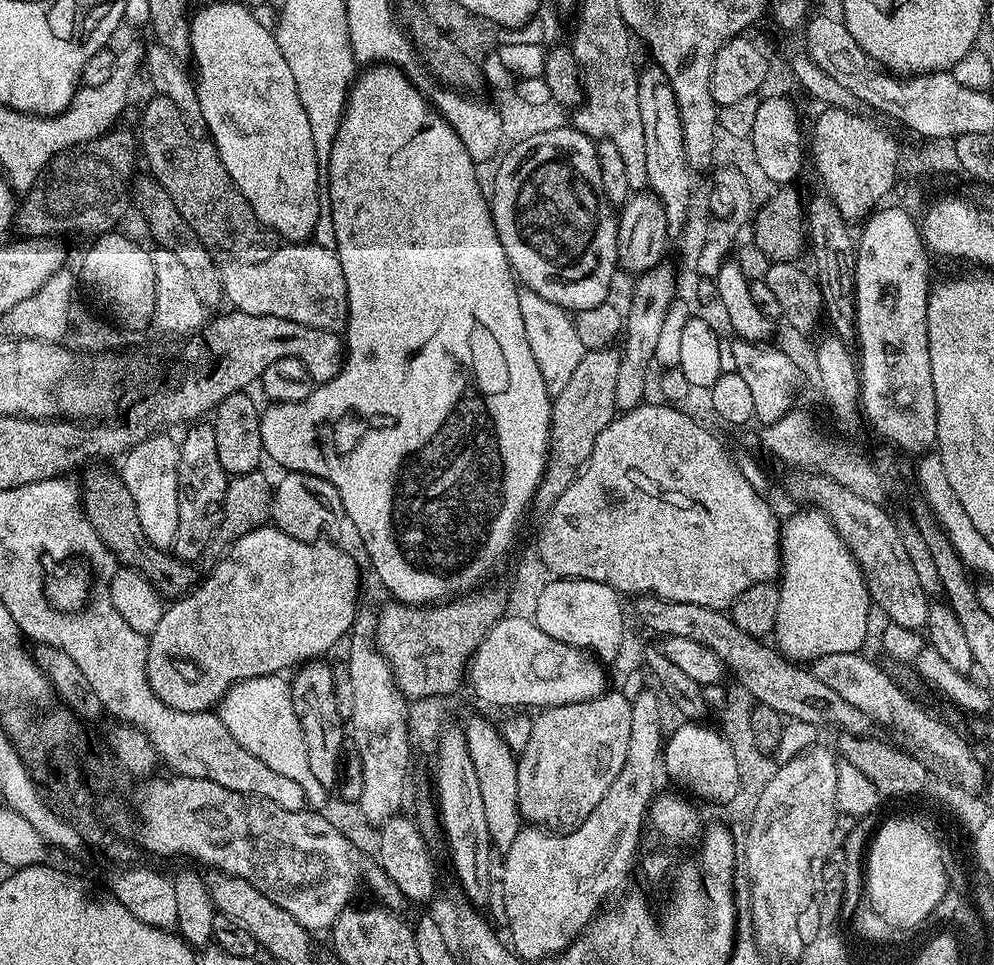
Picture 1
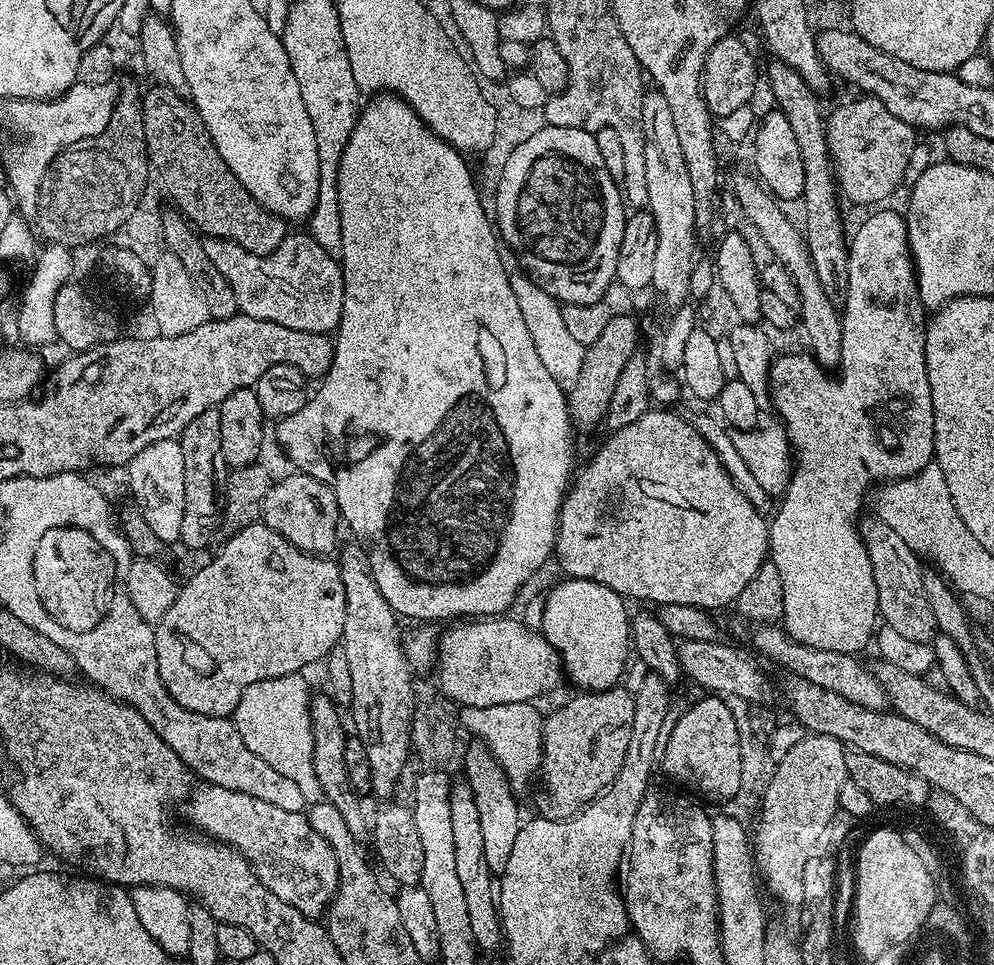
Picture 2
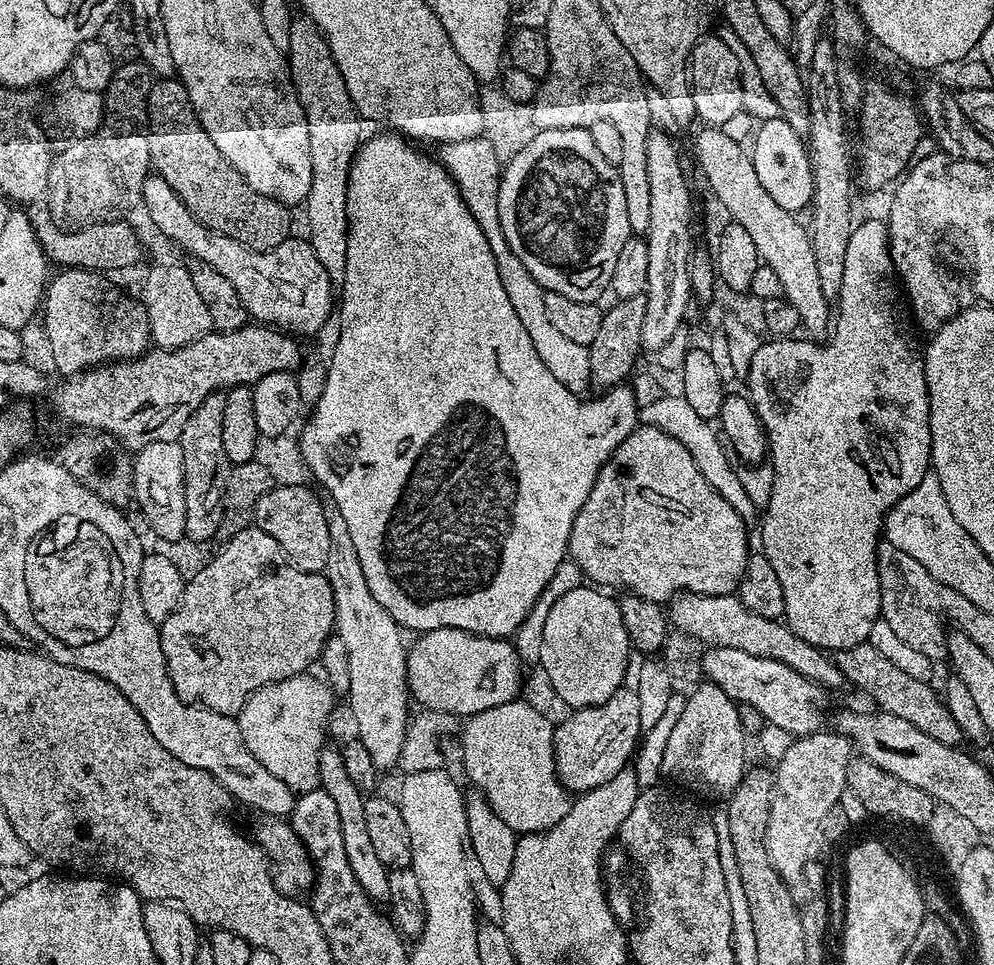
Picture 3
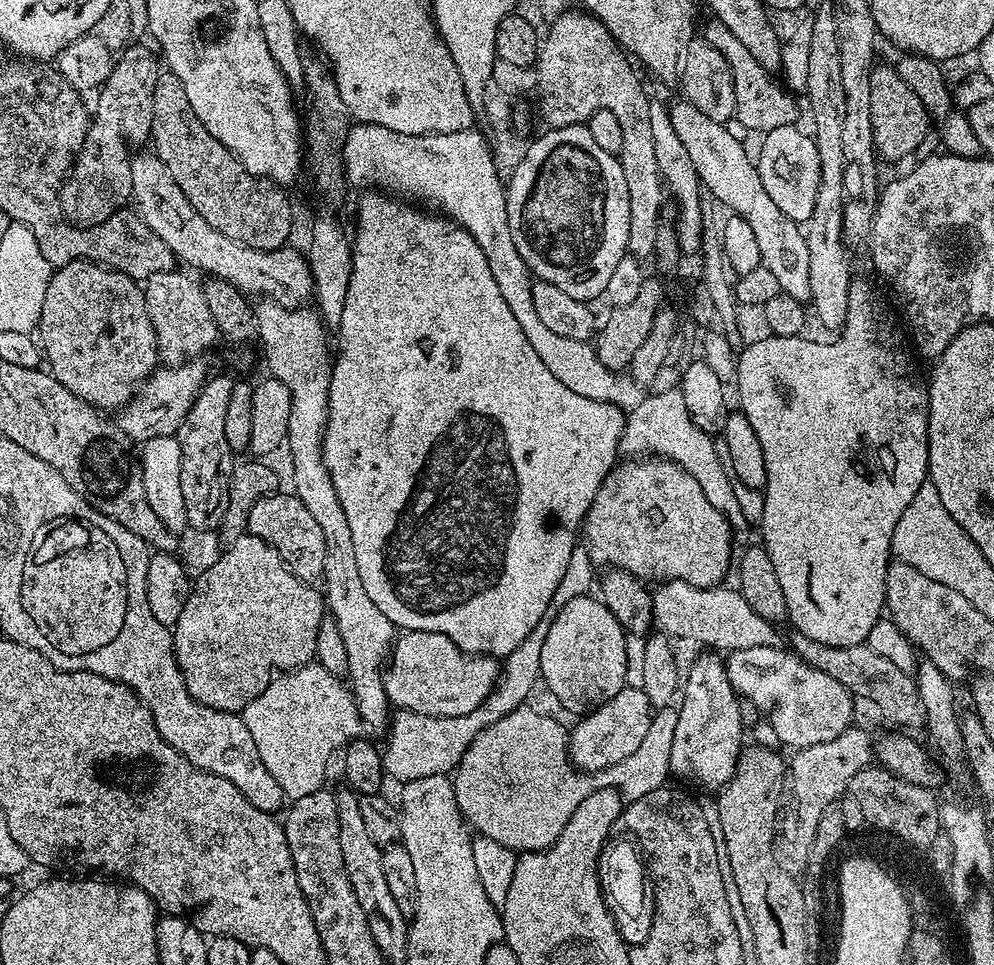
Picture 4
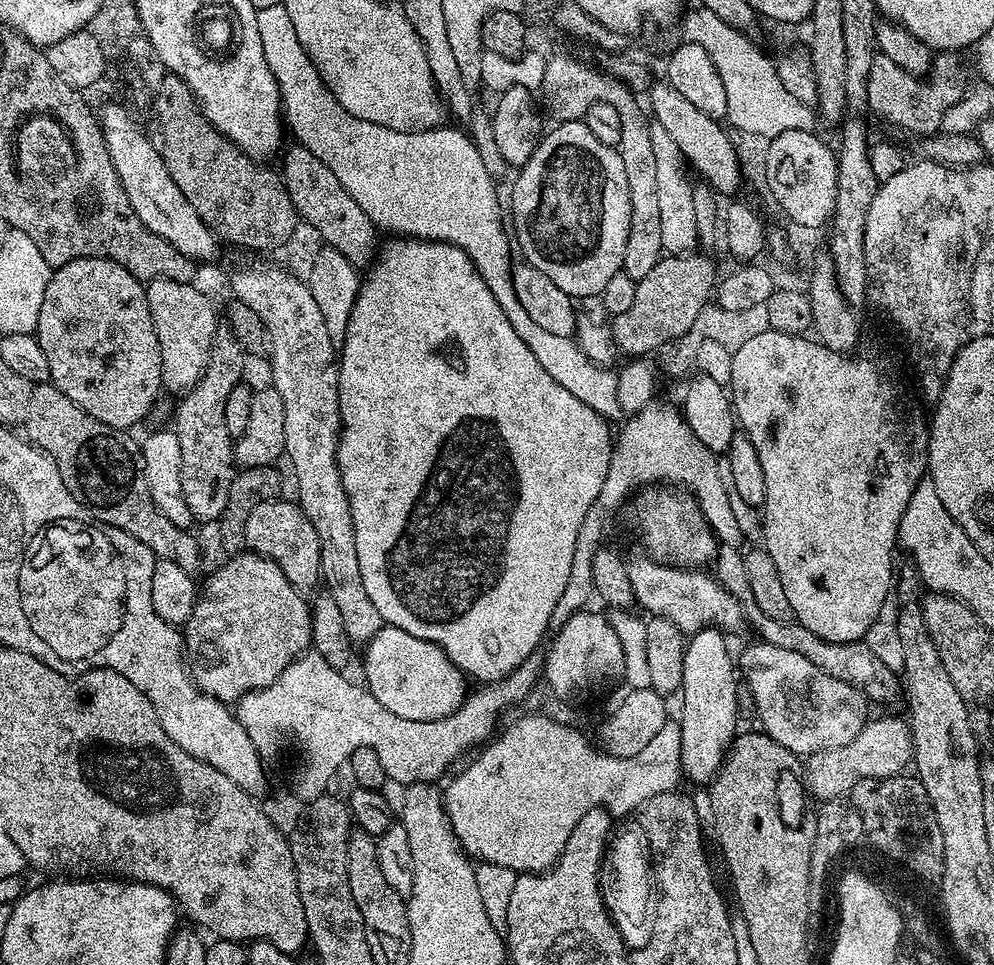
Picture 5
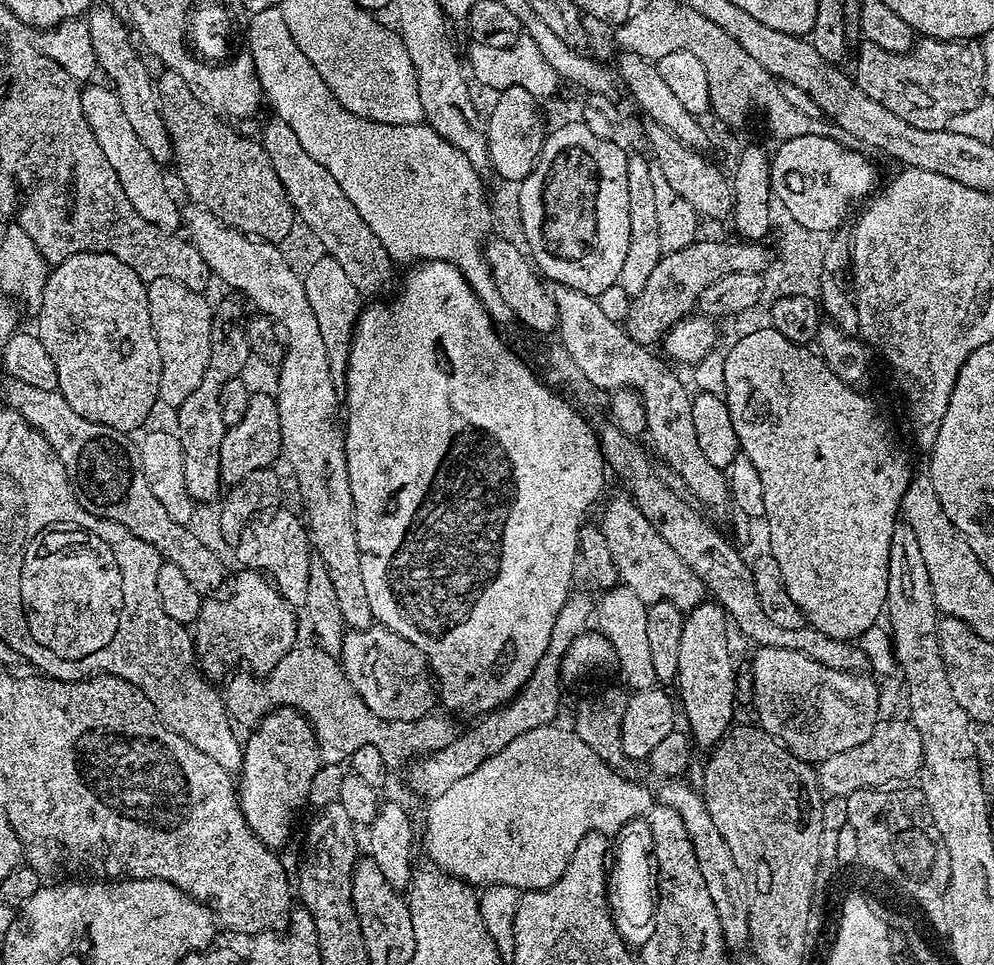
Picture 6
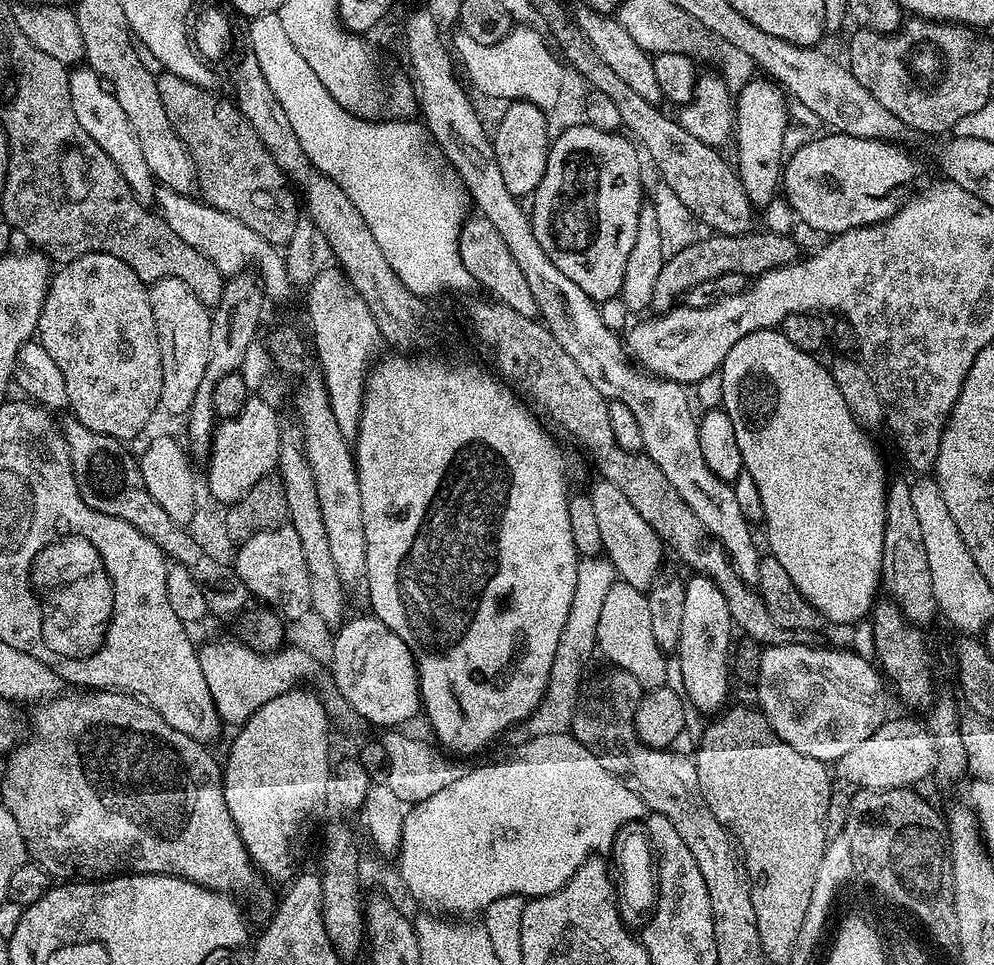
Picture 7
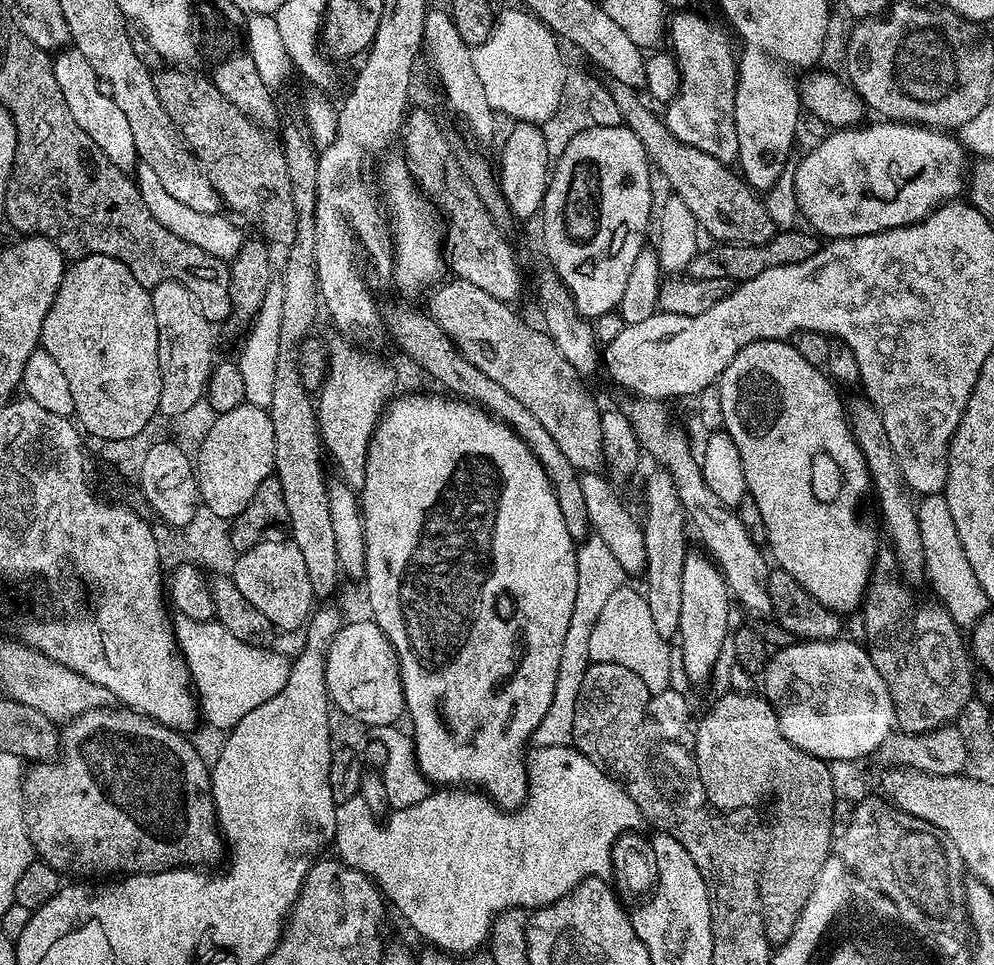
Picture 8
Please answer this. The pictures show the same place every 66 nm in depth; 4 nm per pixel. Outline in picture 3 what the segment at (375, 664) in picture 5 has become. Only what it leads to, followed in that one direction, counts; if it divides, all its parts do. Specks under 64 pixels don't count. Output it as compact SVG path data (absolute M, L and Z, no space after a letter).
M461 628L430 630L415 639L407 649L408 691L421 709L467 718L521 695L522 661L511 639L476 636Z

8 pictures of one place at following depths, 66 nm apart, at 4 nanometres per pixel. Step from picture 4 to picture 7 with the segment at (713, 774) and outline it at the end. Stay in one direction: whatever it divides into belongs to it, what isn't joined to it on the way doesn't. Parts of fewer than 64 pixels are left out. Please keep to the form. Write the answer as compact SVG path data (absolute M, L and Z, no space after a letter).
M692 574L689 577L684 584L686 603L682 613L682 638L678 649L679 687L691 707L693 704L700 712L716 714L729 703L728 680L730 681L730 649L734 644L734 625L730 618L730 606L726 606L726 598L722 598L722 590L718 590L718 586L714 586L714 582L710 582L710 578L705 576Z

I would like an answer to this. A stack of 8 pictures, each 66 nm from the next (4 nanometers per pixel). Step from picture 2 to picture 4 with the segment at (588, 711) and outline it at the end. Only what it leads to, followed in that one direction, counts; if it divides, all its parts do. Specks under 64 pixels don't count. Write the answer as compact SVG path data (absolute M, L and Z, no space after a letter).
M624 687L609 701L604 702L600 707L592 708L587 715L575 721L568 738L568 752L572 755L573 764L582 772L594 773L601 772L603 768L609 768L626 758L630 758L630 754L634 754L634 750L638 750L642 738L646 738L653 715L652 703L650 698L646 698L643 688Z

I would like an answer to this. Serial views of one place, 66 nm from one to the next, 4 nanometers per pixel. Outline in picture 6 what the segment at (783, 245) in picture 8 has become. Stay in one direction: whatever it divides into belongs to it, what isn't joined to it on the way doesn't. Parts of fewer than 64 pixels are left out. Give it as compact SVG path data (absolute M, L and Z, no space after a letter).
M697 238L690 246L686 246L677 252L666 252L664 257L654 266L654 271L650 273L650 279L646 281L646 286L642 289L642 294L632 297L630 314L626 321L626 331L634 342L645 346L656 346L663 341L664 333L671 330L679 320L684 317L693 315L694 309L700 303L702 290L710 286L710 282L718 282L718 278L726 278L726 274L741 272L742 274L754 274L759 272L763 274L767 267L770 266L774 257L773 249L767 248L767 243L753 242L751 240L733 239L733 244L728 240L704 240Z

